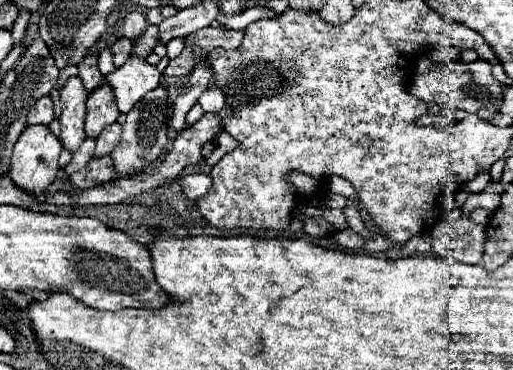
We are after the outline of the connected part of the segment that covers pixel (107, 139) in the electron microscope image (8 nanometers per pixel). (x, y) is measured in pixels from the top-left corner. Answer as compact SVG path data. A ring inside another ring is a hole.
M112 123L108 125L96 139L96 151L94 157L102 157L102 155L110 155L112 149L120 143L120 133L122 133L122 125L120 123Z

